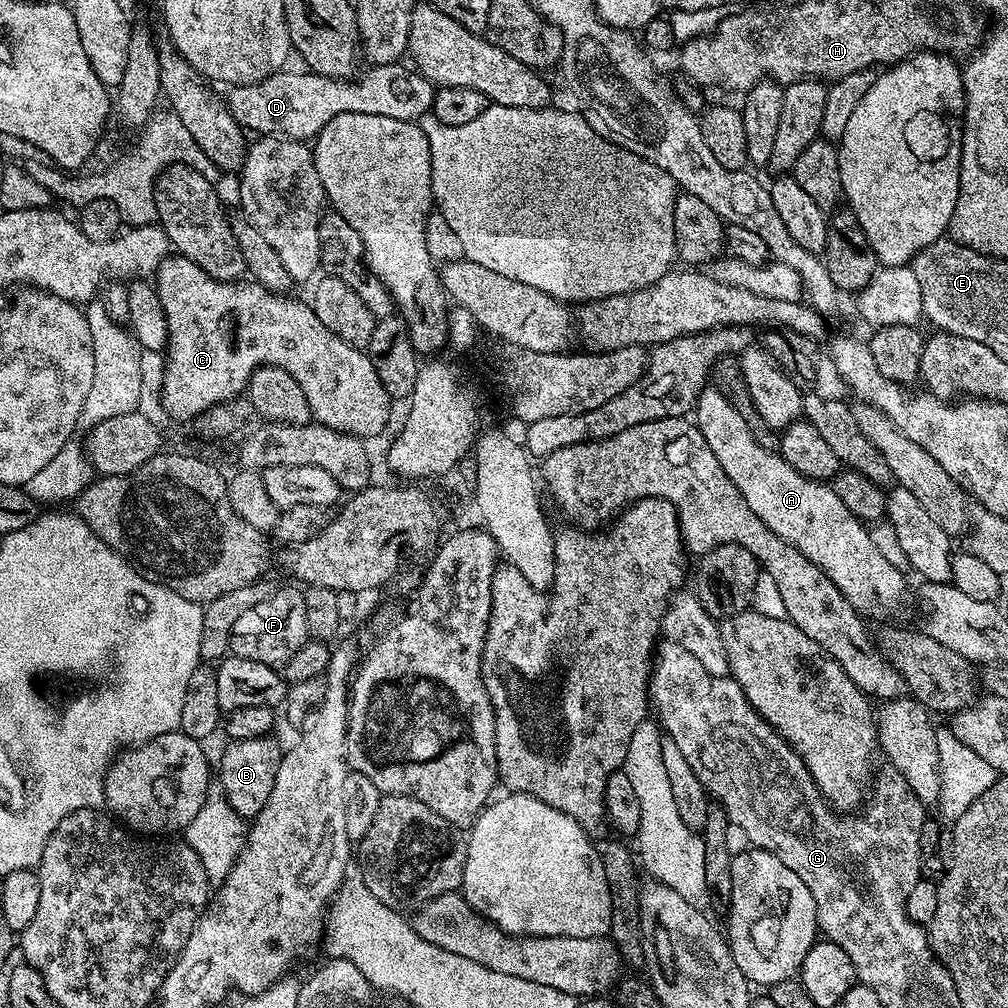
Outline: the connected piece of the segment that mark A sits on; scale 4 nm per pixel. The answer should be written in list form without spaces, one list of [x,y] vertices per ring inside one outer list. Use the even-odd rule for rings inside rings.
[[[705,387],[697,398],[694,422],[706,438],[710,450],[721,463],[722,470],[725,470],[727,477],[746,498],[750,510],[753,510],[774,534],[778,534],[788,544],[794,545],[799,552],[806,554],[806,558],[810,558],[810,562],[814,562],[814,566],[823,570],[832,579],[834,586],[842,590],[842,594],[848,599],[850,606],[854,606],[856,612],[865,618],[873,616],[876,620],[884,620],[899,610],[900,603],[904,600],[904,591],[908,588],[907,582],[904,581],[905,573],[886,562],[885,556],[874,546],[869,529],[858,517],[850,514],[850,510],[846,510],[842,498],[834,494],[831,483],[806,478],[801,472],[794,470],[794,466],[790,466],[780,456],[779,451],[766,448],[754,436],[749,419],[716,388]]]

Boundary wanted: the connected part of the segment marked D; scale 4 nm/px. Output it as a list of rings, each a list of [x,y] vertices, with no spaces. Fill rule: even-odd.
[[[400,62],[377,64],[369,67],[364,77],[347,80],[335,80],[307,70],[281,70],[257,84],[233,87],[226,96],[226,103],[241,129],[260,136],[282,136],[301,142],[311,141],[330,118],[347,112],[382,114],[386,118],[416,122],[431,113],[434,86],[419,72],[402,65]]]

